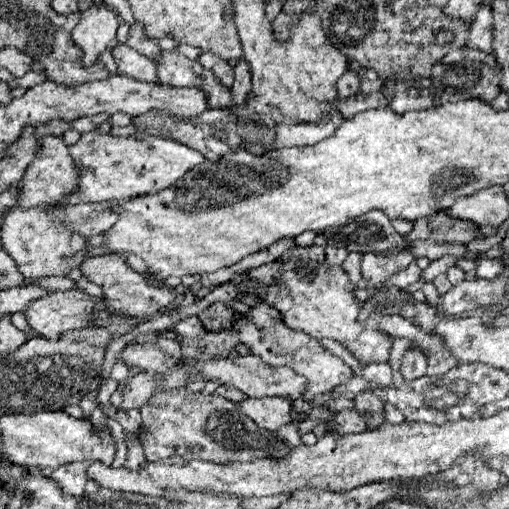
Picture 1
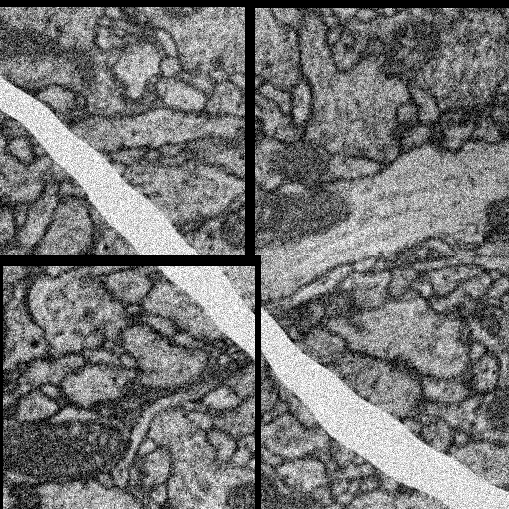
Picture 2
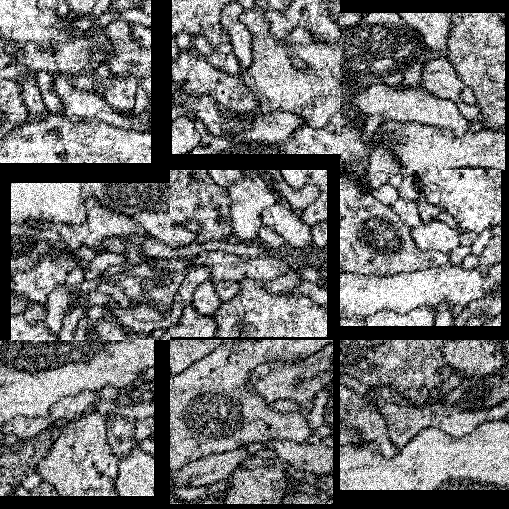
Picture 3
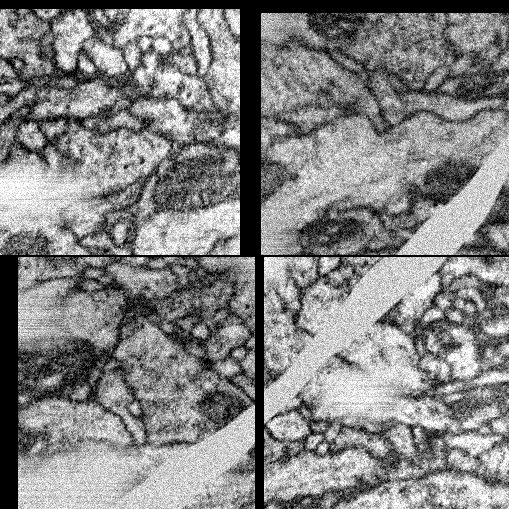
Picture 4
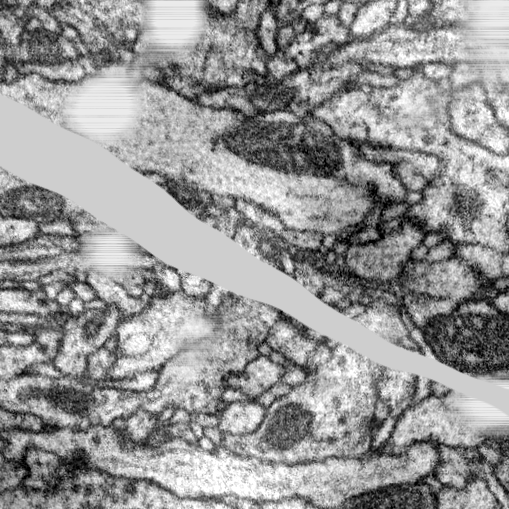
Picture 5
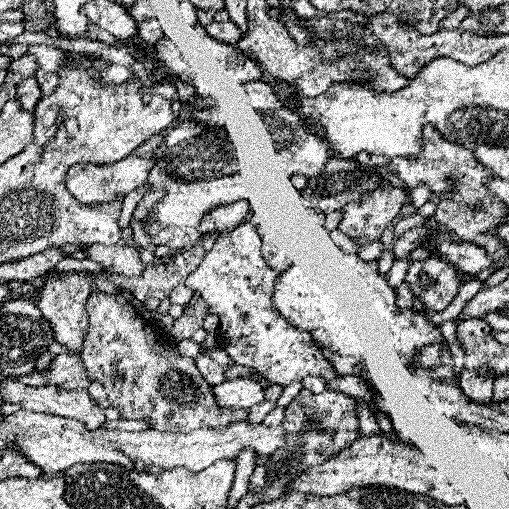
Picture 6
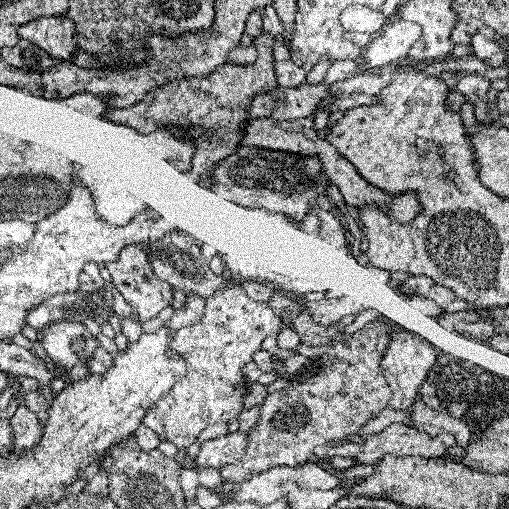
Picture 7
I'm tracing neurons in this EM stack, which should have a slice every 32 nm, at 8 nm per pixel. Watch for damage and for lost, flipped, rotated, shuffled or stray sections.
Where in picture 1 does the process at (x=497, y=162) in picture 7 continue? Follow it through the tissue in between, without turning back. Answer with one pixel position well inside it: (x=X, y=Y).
(x=52, y=175)

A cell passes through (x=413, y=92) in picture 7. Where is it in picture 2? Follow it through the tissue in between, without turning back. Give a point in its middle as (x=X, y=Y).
(x=76, y=314)

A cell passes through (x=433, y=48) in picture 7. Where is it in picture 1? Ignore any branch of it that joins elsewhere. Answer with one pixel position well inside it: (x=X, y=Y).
(x=97, y=26)

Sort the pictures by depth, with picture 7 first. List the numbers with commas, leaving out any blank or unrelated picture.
7, 6, 3, 4, 5, 2, 1

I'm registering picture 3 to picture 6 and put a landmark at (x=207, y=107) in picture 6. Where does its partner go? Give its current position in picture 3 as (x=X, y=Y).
(x=229, y=128)

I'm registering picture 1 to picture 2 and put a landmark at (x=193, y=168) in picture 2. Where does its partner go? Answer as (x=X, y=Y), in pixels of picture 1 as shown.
(x=146, y=138)

